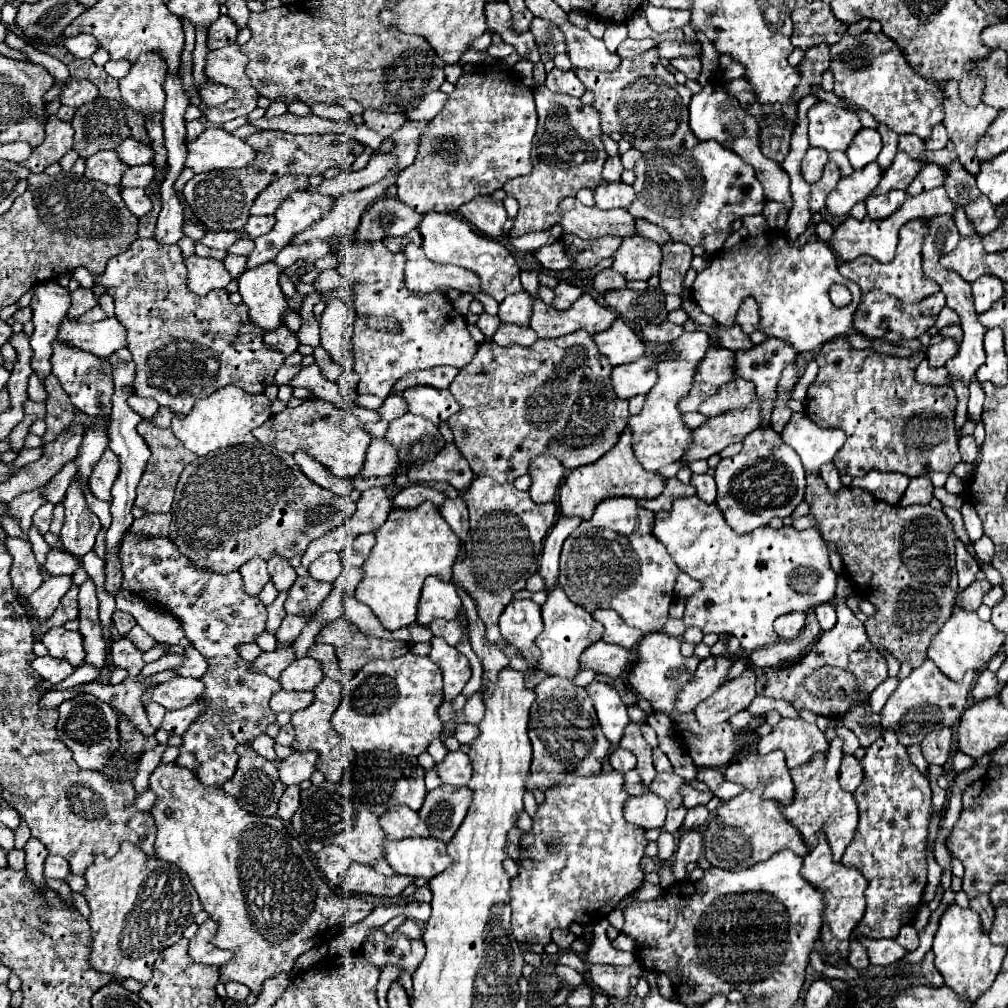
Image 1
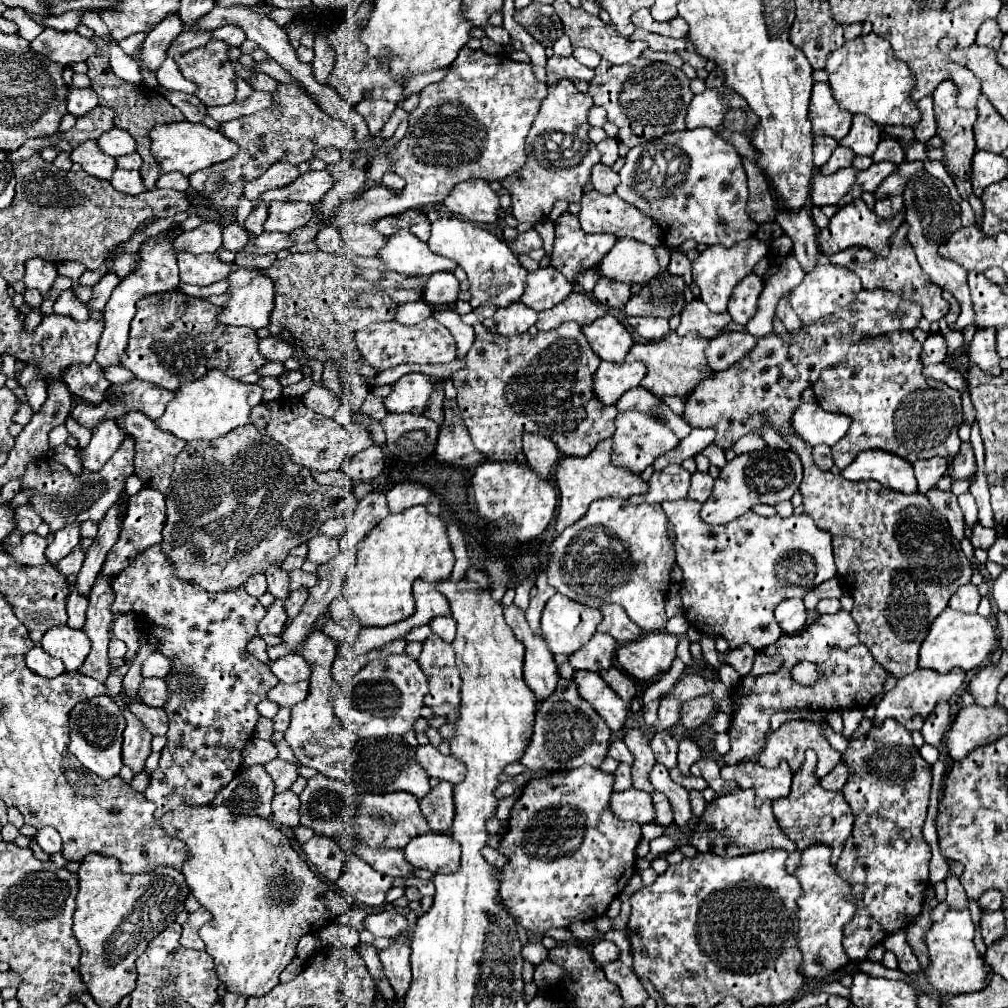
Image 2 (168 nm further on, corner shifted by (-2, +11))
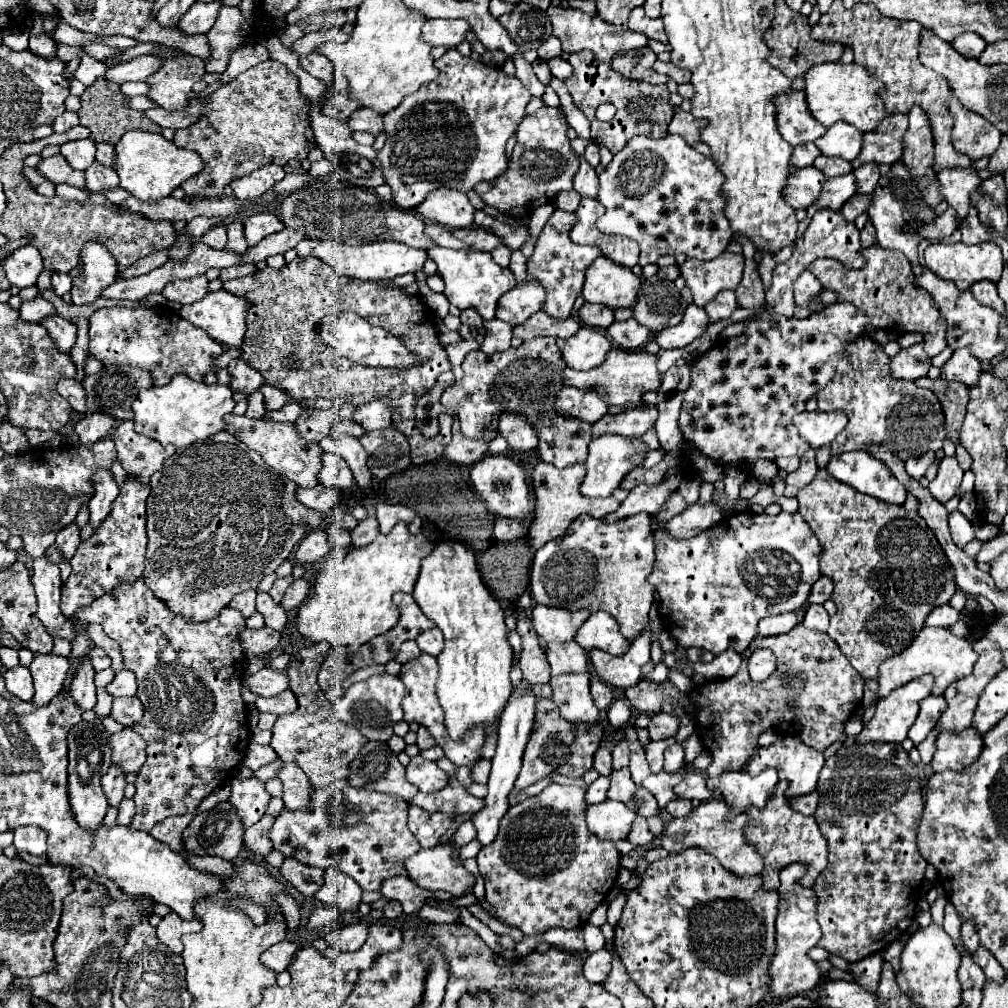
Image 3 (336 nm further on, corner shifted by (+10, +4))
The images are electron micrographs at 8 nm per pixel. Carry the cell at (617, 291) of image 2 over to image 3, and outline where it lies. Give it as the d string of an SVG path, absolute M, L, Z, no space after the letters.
M586 302L580 310L578 310L578 316L580 320L586 324L586 326L598 326L598 328L608 328L612 322L614 322L614 310L612 308L606 308L604 304L590 304Z

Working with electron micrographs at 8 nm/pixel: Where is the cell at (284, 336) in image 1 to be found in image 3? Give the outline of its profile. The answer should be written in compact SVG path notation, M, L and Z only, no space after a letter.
M242 358L232 360L228 364L228 372L234 378L230 382L230 388L240 390L242 394L252 394L254 390L258 390L264 384L264 376L256 368L250 368Z

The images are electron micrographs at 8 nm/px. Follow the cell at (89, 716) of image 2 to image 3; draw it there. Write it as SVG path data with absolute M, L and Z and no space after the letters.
M80 720L74 728L68 732L68 794L70 794L70 808L74 812L74 818L84 828L94 830L102 818L106 816L108 800L102 792L100 778L108 772L110 766L110 742L104 732L104 726L100 722L86 722Z

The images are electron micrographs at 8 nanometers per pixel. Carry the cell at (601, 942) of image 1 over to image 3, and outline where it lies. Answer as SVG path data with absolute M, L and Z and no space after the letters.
M600 948L598 952L590 952L584 962L584 976L588 982L602 984L606 980L606 974L612 968L612 952L608 948Z

